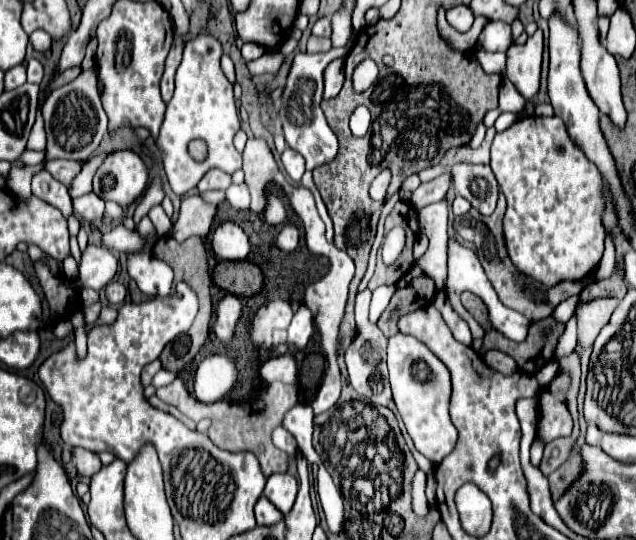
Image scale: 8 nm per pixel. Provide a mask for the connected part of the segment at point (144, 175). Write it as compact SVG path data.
M121 150L111 154L93 178L93 192L103 202L117 202L129 208L149 186L149 170L139 154Z

